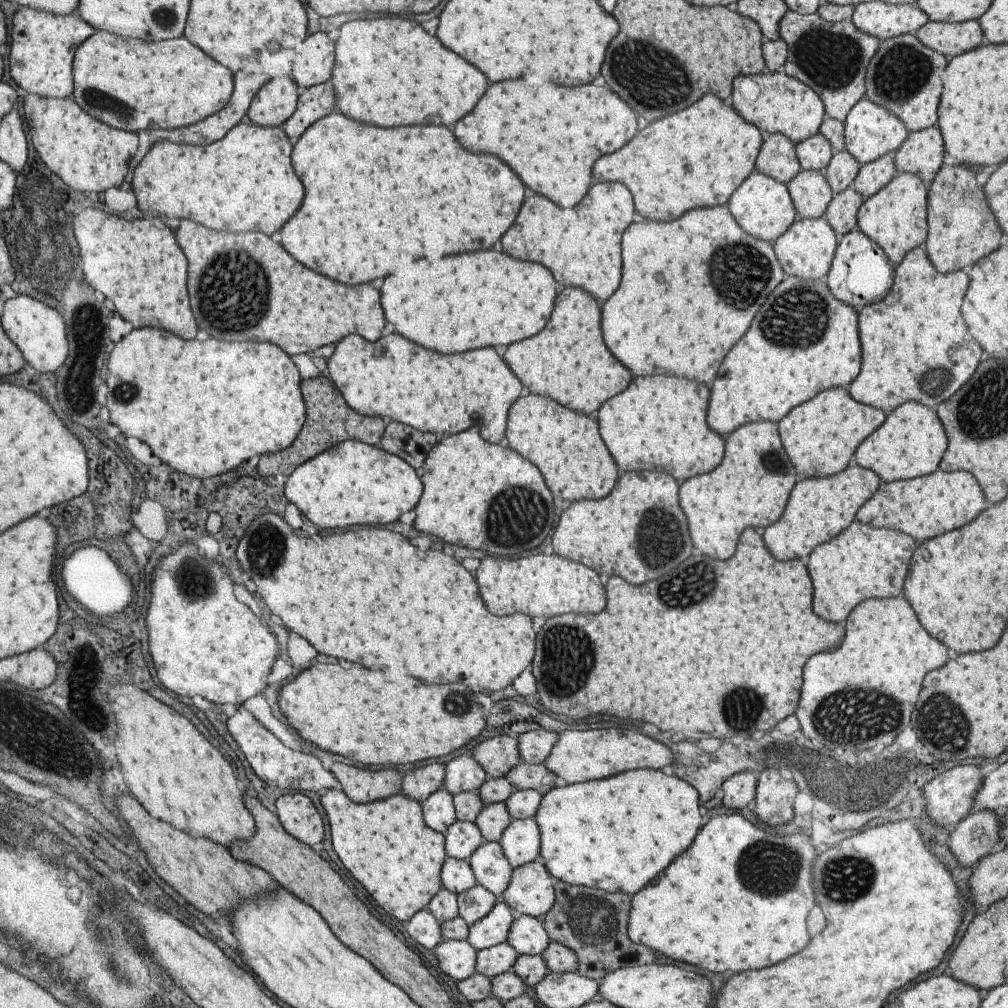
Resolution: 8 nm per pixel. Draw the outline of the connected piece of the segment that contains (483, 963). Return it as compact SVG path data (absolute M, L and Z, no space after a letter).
M508 942L479 950L476 972L486 978L493 979L495 976L512 969L518 956L516 949L512 948Z

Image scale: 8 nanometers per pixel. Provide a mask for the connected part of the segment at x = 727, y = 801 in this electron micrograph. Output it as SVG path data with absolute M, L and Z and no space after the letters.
M739 772L722 783L724 792L723 802L726 808L740 810L751 806L757 786L757 774L753 772Z

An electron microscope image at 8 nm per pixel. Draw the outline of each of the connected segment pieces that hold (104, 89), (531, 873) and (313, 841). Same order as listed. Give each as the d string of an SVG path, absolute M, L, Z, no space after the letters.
M97 30L94 35L86 38L86 40L76 49L74 79L75 91L73 92L72 97L76 101L76 104L79 104L80 108L84 109L84 112L91 113L93 117L96 117L96 120L103 121L104 124L107 124L112 128L135 133L147 130L158 130L158 128L160 128L160 130L175 129L199 123L201 120L207 119L208 116L215 115L216 112L222 111L230 102L232 92L235 88L234 73L231 69L229 69L227 65L220 64L215 58L208 56L208 53L205 53L199 46L192 44L184 35L175 39L145 41L101 30Z
M539 859L524 864L522 867L516 867L511 876L510 886L502 892L500 898L510 906L516 915L528 915L540 919L551 910L556 902L558 893L555 889L555 883L556 879L548 872L546 863Z
M298 791L286 792L286 796L275 800L275 806L276 816L293 837L312 846L322 843L326 826L308 796Z

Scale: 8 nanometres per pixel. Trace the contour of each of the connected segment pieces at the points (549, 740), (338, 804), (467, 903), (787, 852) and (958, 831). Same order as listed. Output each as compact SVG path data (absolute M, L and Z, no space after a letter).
M540 728L524 732L517 739L521 760L528 764L542 764L548 758L552 746L556 744L558 733Z
M330 789L321 796L321 804L330 822L332 846L340 862L386 914L403 922L410 920L416 911L426 908L442 887L443 864L448 856L446 837L427 825L418 801L399 793L390 798L356 804L342 789Z
M478 882L470 891L458 893L457 899L458 914L466 924L473 925L494 910L499 898Z
M724 814L709 819L704 825L698 836L695 836L694 842L688 848L688 852L680 855L680 860L676 860L676 864L672 864L672 868L668 868L668 872L664 872L664 876L660 876L660 880L654 880L652 884L648 884L648 888L644 888L644 892L638 892L636 896L631 895L630 910L628 912L628 932L630 937L636 944L643 944L656 952L657 955L663 955L672 958L678 962L684 962L698 966L702 970L714 972L714 974L724 974L724 972L744 972L744 970L756 970L756 968L764 968L764 966L774 966L782 960L786 960L788 956L798 954L800 950L804 950L808 946L810 940L810 932L808 932L808 914L810 910L816 906L816 894L812 888L812 864L816 858L816 850L810 839L810 834L792 834L781 836L772 828L760 828L756 824L752 824L750 820L736 814Z
M1001 810L970 812L946 834L946 844L961 868L973 867L1001 844Z

